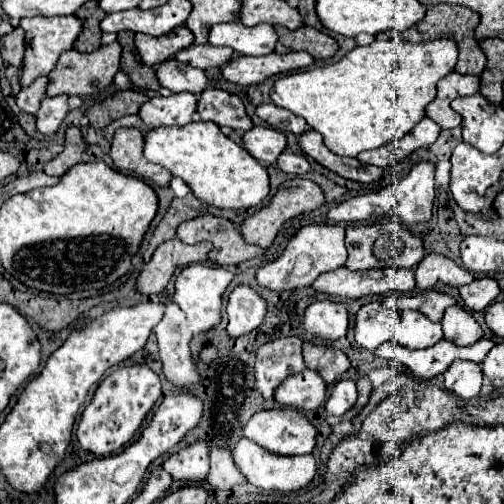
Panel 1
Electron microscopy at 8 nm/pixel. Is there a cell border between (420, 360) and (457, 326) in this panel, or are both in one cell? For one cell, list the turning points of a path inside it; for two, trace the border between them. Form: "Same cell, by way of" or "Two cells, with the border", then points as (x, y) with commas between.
Two cells, with the border (443, 338), (460, 347), (469, 347), (483, 338)

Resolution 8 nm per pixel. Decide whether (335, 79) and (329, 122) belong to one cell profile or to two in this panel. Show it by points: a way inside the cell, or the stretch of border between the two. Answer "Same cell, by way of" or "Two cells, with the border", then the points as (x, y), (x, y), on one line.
Same cell, by way of (327, 120)

